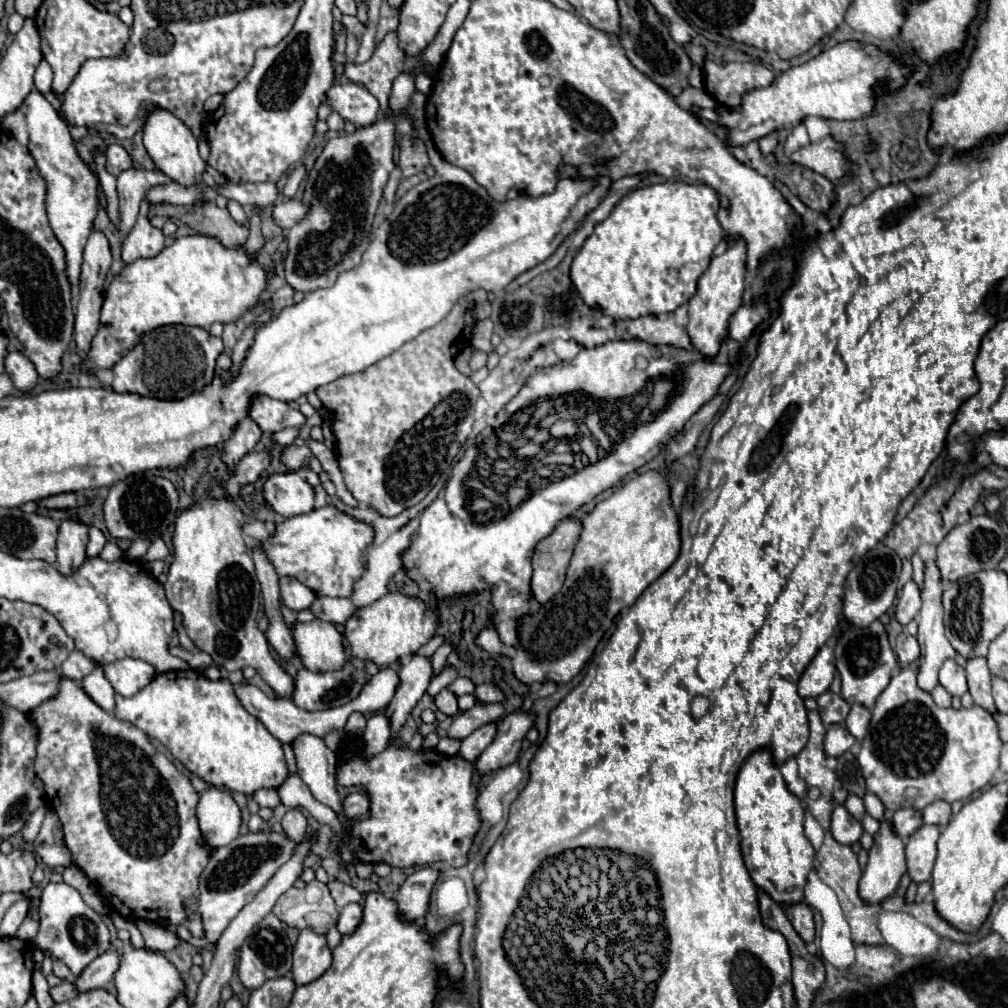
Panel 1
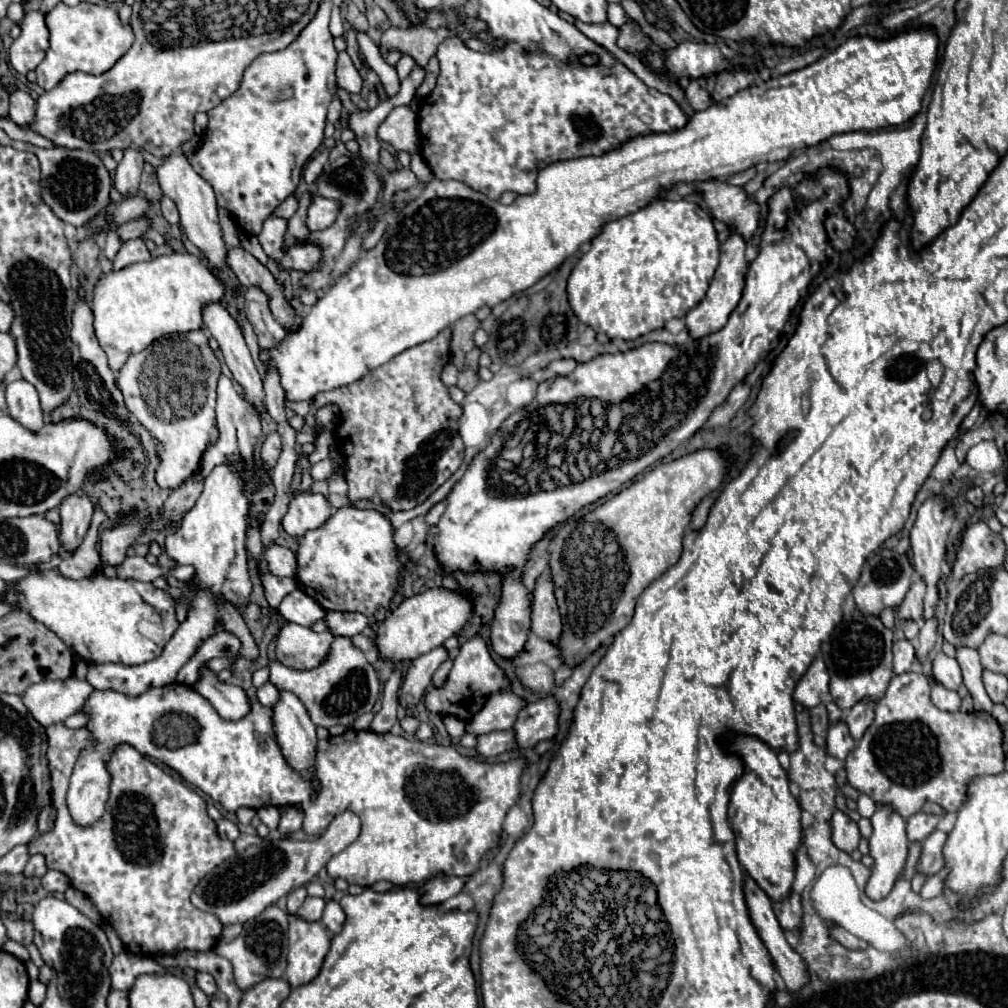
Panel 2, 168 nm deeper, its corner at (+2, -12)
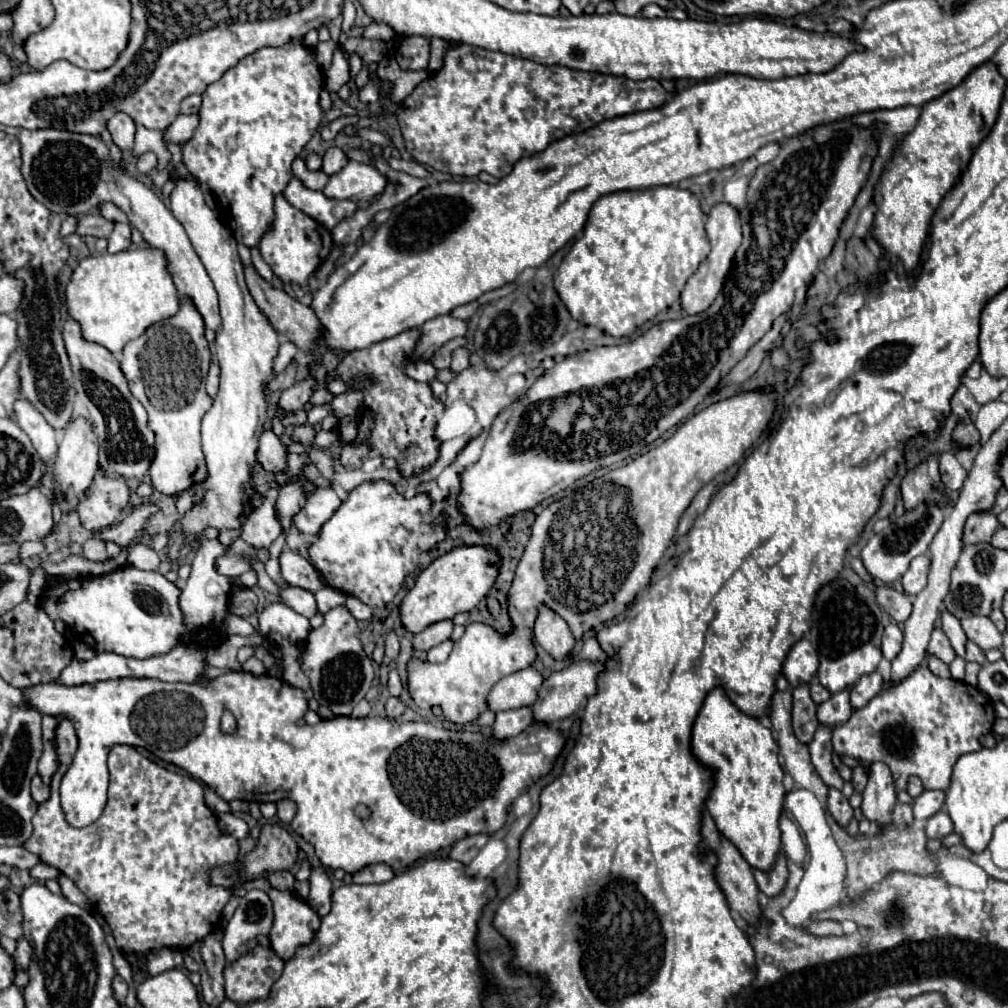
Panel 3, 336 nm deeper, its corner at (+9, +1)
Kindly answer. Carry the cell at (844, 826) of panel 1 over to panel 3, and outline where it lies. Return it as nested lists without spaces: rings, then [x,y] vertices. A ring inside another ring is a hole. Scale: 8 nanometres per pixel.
[[[829,788],[829,812],[831,812],[831,816],[833,816],[841,826],[847,826],[849,820],[853,818],[853,808],[851,808],[849,800],[841,794],[841,790]]]

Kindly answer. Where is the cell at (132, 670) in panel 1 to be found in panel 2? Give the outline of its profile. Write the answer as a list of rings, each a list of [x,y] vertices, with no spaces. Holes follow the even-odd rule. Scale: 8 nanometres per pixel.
[[[198,593],[194,597],[194,603],[192,603],[192,609],[188,611],[188,617],[186,621],[178,627],[178,631],[172,635],[172,639],[168,641],[168,645],[164,647],[162,655],[154,661],[148,661],[148,663],[142,663],[142,665],[136,665],[136,667],[128,667],[128,665],[116,665],[116,663],[106,663],[106,665],[88,665],[88,675],[86,675],[86,681],[94,687],[94,689],[110,689],[110,691],[118,691],[118,693],[124,693],[128,697],[140,697],[144,695],[150,687],[164,687],[164,685],[170,685],[174,683],[176,679],[176,673],[178,669],[194,655],[194,651],[198,649],[198,645],[210,637],[214,633],[214,625],[216,621],[224,621],[226,625],[226,631],[238,635],[238,639],[242,641],[242,655],[248,657],[248,659],[254,659],[258,655],[258,649],[256,649],[256,643],[242,619],[242,615],[236,611],[236,607],[232,607],[230,603],[224,603],[224,605],[216,605],[212,595],[210,593]]]

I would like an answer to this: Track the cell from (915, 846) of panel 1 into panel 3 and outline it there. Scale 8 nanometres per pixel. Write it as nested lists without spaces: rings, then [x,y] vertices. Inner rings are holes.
[[[945,810],[933,814],[925,822],[925,832],[927,832],[927,838],[945,838],[947,834],[951,834],[953,832],[953,822],[951,822],[949,814]]]

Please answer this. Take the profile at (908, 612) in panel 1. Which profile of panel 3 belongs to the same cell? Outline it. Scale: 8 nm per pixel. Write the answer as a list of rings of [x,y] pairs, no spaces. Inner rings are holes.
[[[919,556],[919,558],[911,560],[911,566],[909,566],[907,574],[901,580],[907,594],[913,596],[913,594],[917,594],[917,592],[921,592],[925,588],[929,566],[931,566],[931,558],[929,556]]]

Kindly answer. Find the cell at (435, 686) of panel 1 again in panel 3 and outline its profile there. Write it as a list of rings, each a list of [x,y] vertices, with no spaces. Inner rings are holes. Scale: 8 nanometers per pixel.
[[[445,640],[437,646],[433,646],[429,652],[427,652],[427,660],[429,662],[445,662],[451,654],[451,648],[453,648],[453,642],[451,640]]]

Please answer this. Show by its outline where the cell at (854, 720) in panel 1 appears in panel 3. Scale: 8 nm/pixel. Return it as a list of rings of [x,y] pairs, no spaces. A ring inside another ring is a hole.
[[[879,672],[861,676],[859,682],[851,686],[851,706],[863,708],[881,688],[883,688],[883,678]]]

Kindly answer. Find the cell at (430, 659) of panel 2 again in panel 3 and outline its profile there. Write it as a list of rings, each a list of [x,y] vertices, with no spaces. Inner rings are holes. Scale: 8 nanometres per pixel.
[[[439,620],[431,626],[427,626],[423,632],[415,634],[415,640],[413,640],[413,648],[417,650],[429,650],[437,644],[441,644],[443,640],[447,640],[453,632],[453,620]]]

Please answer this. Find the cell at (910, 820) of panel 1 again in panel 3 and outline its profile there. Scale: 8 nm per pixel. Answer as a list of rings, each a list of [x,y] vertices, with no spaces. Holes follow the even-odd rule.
[[[925,790],[919,798],[913,800],[913,814],[917,820],[927,820],[937,814],[945,804],[943,790]]]

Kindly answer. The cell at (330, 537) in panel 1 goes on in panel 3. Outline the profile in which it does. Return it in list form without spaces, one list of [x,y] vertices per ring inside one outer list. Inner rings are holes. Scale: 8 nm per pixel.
[[[387,480],[363,482],[349,494],[349,498],[339,506],[339,510],[323,524],[317,542],[313,542],[309,548],[311,562],[321,572],[323,580],[329,586],[341,590],[343,594],[355,596],[373,608],[385,606],[395,598],[405,576],[417,570],[419,556],[445,540],[447,526],[445,522],[435,520],[431,512],[433,508],[429,494],[415,494],[413,498],[405,498]]]

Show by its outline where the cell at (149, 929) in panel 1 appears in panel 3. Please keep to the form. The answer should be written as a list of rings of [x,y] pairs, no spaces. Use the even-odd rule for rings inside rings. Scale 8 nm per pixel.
[[[215,930],[207,938],[203,938],[201,946],[201,992],[203,1000],[211,1006],[219,1006],[225,1000],[223,990],[223,966],[227,964],[227,958],[221,948],[223,932]]]

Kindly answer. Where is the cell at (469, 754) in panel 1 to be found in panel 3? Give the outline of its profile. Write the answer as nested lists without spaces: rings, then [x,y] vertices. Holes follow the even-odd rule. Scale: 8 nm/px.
[[[531,706],[515,708],[515,710],[505,710],[497,712],[495,724],[493,724],[493,736],[495,738],[513,738],[521,734],[527,726],[531,726],[533,720],[533,710]]]

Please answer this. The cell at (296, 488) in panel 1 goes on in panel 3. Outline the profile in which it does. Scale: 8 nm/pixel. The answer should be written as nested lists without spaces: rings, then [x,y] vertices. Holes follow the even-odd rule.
[[[317,488],[305,502],[303,510],[295,516],[295,526],[307,534],[317,536],[321,526],[335,514],[335,510],[341,506],[339,496],[333,492],[333,488]]]

